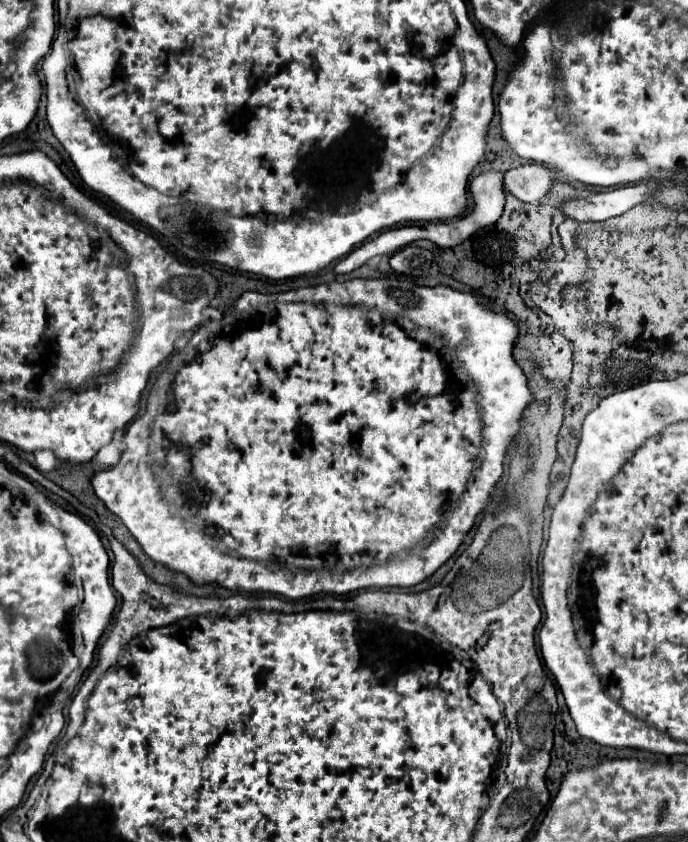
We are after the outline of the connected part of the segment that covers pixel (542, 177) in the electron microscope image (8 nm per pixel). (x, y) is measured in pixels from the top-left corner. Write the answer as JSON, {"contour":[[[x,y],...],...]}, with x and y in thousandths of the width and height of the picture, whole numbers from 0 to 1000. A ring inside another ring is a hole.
{"contour":[[[762,195],[735,204],[735,226],[759,240],[785,240],[802,223],[808,204],[788,195]]]}

